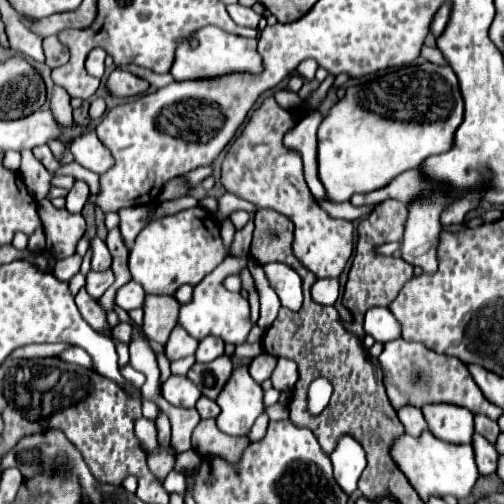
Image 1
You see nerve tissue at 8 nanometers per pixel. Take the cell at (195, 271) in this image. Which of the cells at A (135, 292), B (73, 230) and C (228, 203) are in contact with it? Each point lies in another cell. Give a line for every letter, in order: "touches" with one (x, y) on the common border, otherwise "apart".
A: touches (140, 285)
B: apart
C: touches (215, 218)

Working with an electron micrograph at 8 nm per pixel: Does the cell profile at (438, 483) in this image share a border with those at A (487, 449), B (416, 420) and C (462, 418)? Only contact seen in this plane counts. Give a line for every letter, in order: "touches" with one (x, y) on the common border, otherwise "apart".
A: touches (474, 459)
B: touches (414, 435)
C: touches (445, 440)

